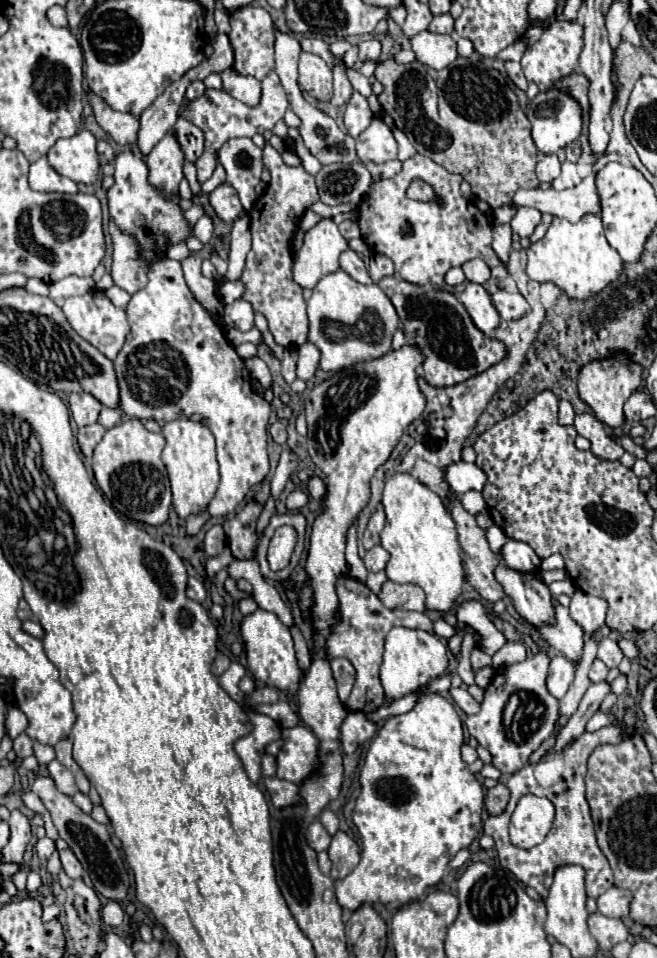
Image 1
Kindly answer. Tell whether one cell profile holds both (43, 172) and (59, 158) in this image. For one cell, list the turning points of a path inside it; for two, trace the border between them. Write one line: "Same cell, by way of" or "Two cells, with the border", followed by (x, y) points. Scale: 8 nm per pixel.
Two cells, with the border (47, 155), (50, 166), (58, 174), (73, 180), (81, 187)

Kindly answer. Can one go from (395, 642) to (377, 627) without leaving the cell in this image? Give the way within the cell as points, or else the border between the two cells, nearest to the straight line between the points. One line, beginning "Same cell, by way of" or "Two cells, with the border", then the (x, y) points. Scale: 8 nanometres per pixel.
Two cells, with the border (379, 678), (379, 669), (385, 650), (385, 639), (393, 627), (401, 626), (411, 628), (412, 630), (424, 630), (424, 632), (433, 633)

